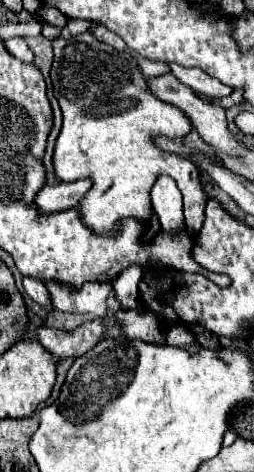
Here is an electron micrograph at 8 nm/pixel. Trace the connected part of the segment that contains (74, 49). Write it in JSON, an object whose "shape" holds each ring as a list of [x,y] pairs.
{"shape":[[[82,32],[76,36],[58,36],[52,40],[54,48],[54,64],[50,70],[54,96],[62,108],[64,124],[60,136],[56,140],[54,150],[54,166],[56,176],[60,182],[74,182],[80,178],[92,178],[94,184],[88,194],[80,202],[82,220],[100,234],[116,234],[118,220],[122,218],[136,218],[136,220],[150,220],[153,214],[150,190],[161,174],[172,176],[175,179],[182,196],[184,196],[184,210],[186,210],[186,228],[190,236],[196,236],[204,222],[204,206],[206,206],[206,192],[200,184],[200,172],[192,160],[180,158],[176,154],[168,154],[160,150],[154,142],[156,136],[166,136],[178,140],[190,132],[192,128],[190,118],[176,106],[156,98],[146,84],[142,70],[138,68],[136,58],[130,52],[120,52],[104,42],[98,42],[90,32]]]}

